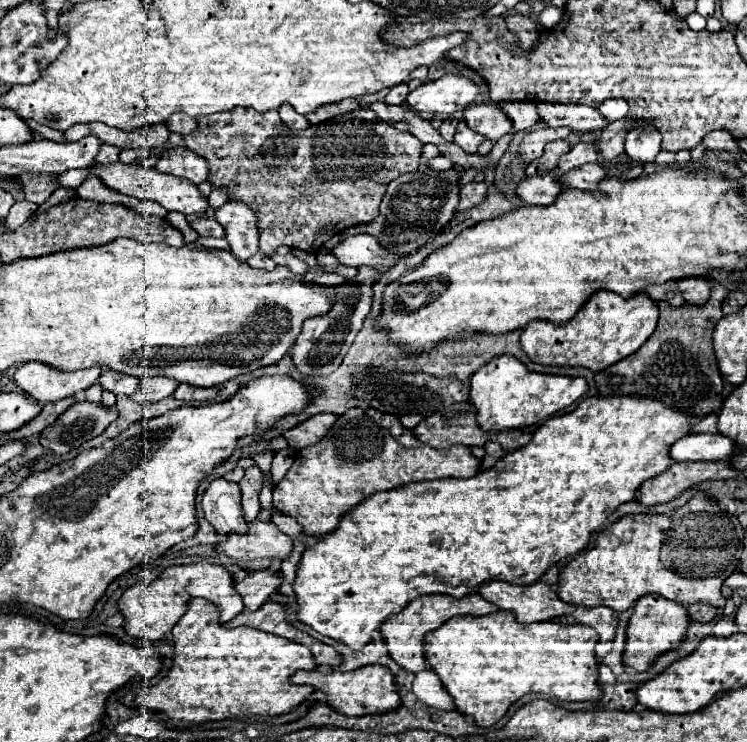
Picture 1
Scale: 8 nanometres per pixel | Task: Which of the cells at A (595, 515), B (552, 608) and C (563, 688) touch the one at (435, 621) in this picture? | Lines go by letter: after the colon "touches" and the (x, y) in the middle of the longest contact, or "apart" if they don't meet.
A: touches (428, 595)
B: touches (488, 601)
C: touches (444, 623)

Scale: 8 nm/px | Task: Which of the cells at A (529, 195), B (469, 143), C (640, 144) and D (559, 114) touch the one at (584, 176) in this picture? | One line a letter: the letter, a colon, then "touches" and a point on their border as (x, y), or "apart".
A: touches (559, 181)
B: apart
C: apart
D: apart

